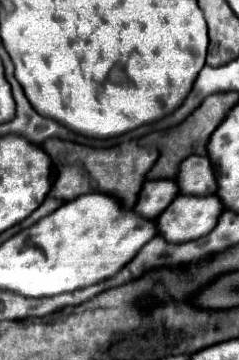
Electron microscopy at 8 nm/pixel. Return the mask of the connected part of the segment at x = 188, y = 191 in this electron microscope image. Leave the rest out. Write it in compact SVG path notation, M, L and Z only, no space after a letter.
M192 155L180 163L176 185L180 189L180 195L196 195L206 197L216 191L216 179L208 157Z

